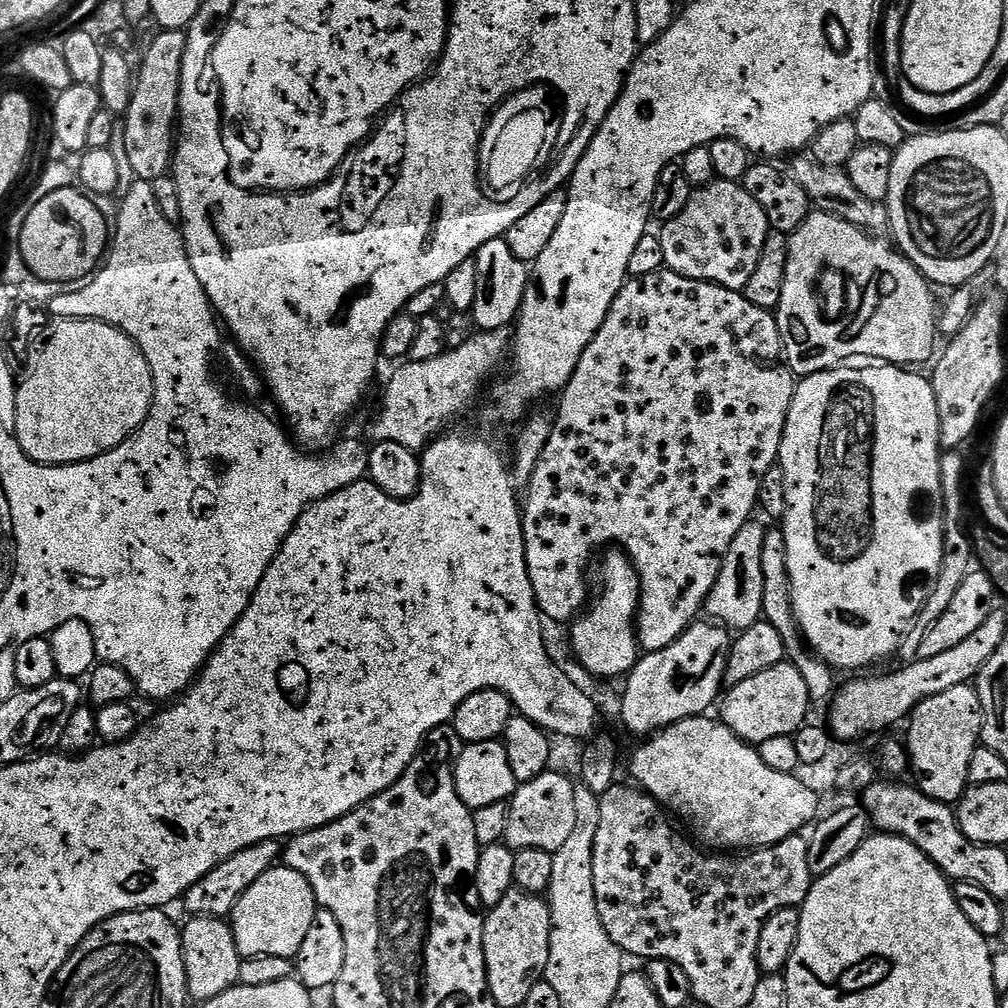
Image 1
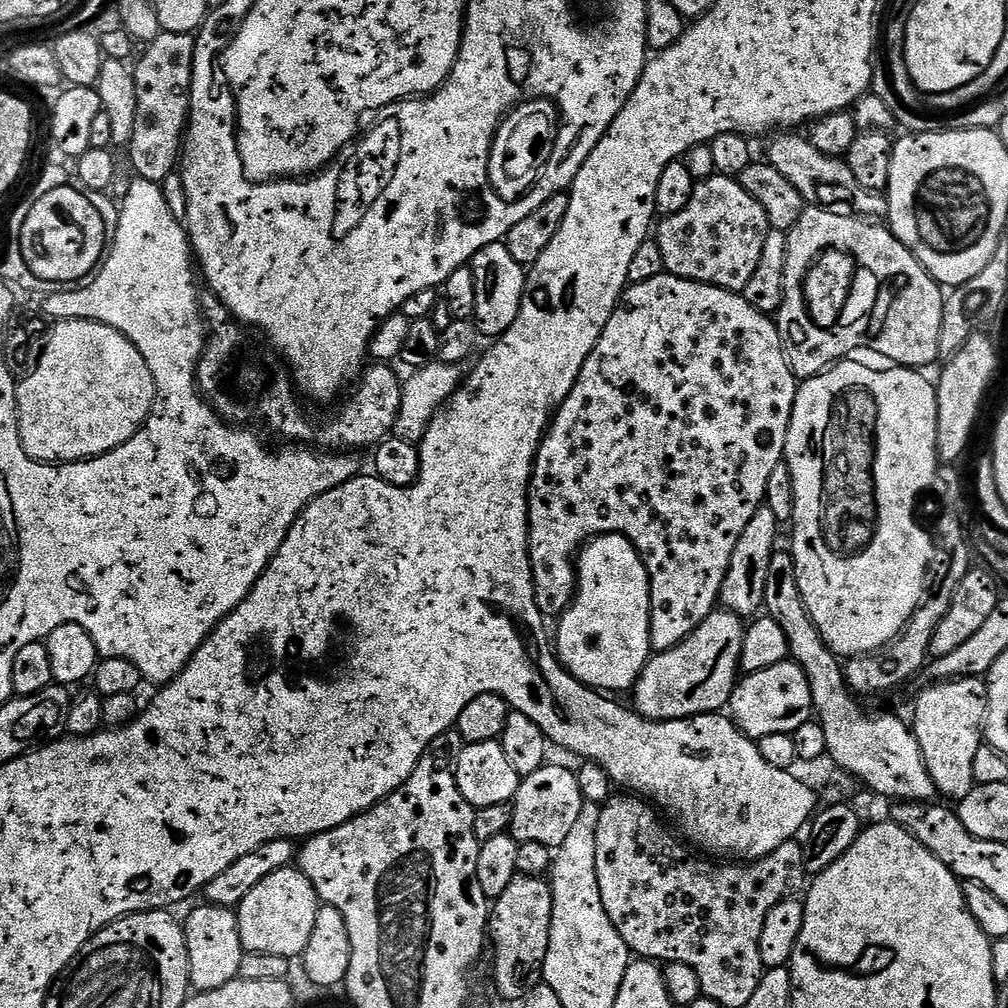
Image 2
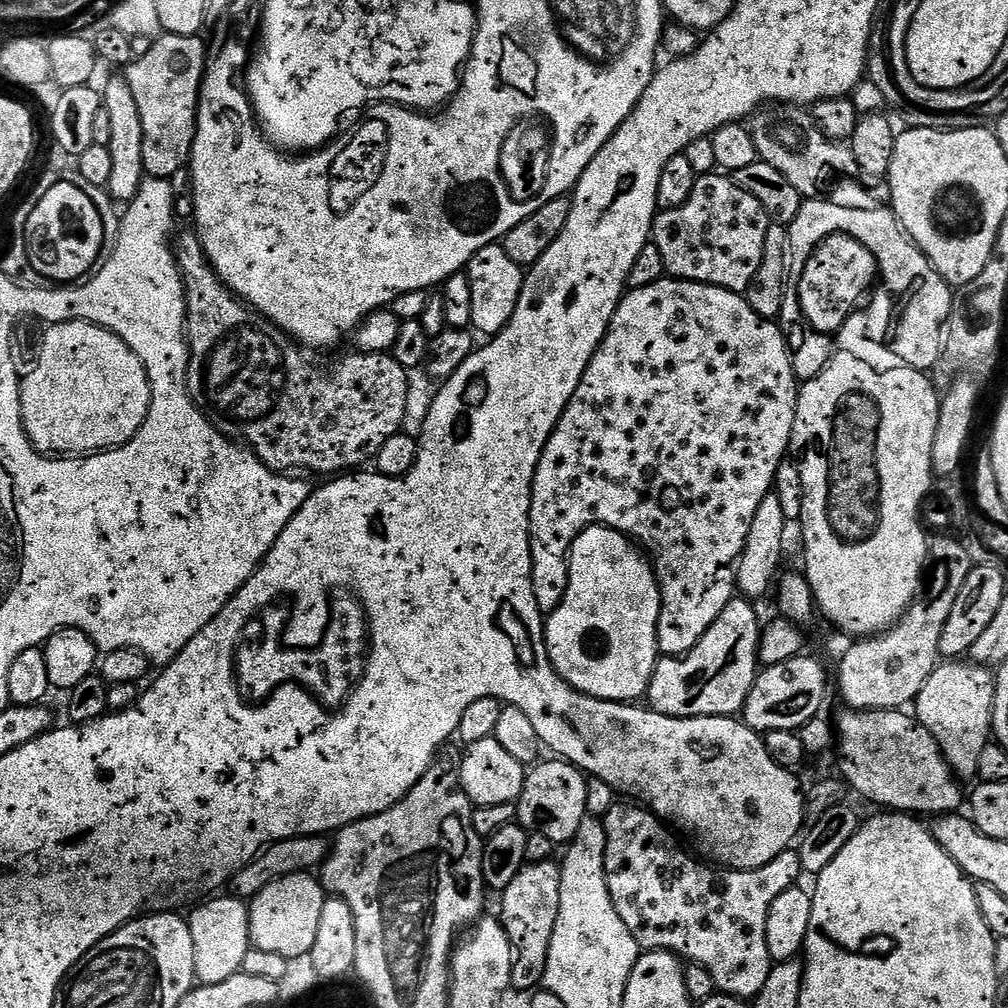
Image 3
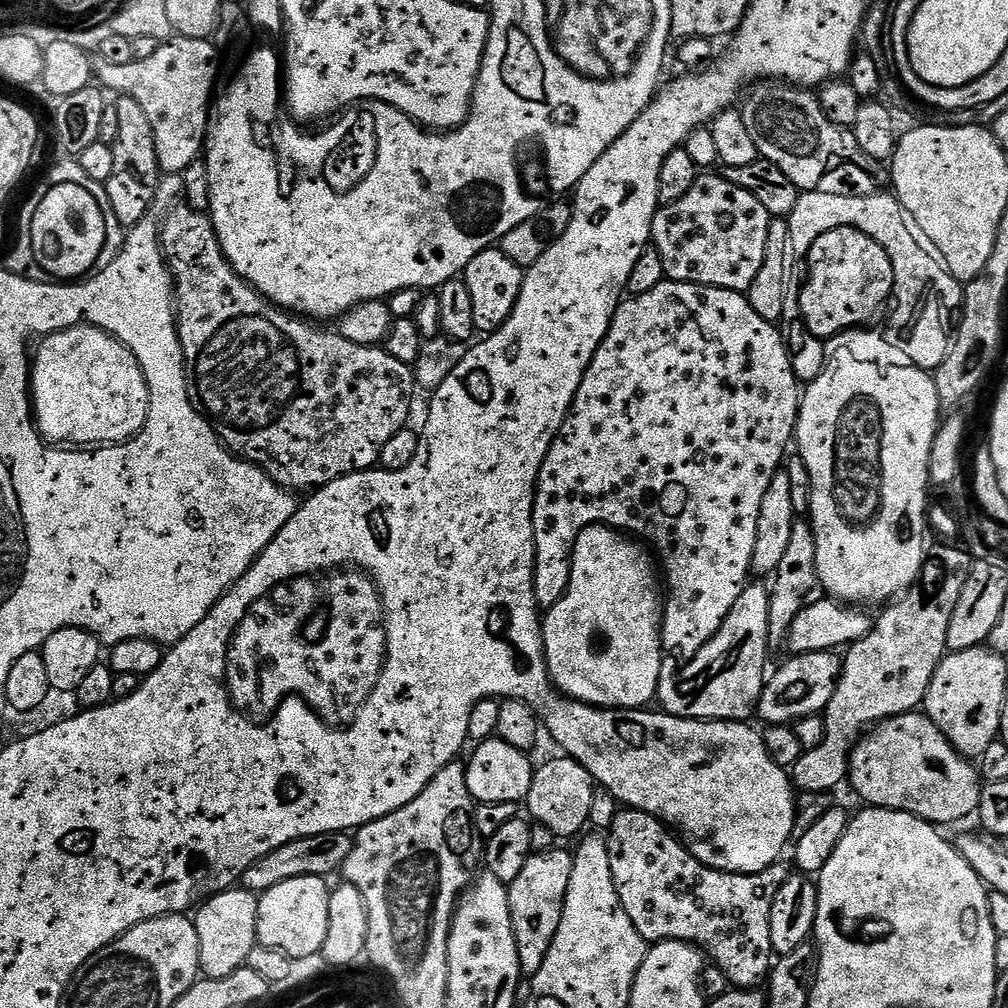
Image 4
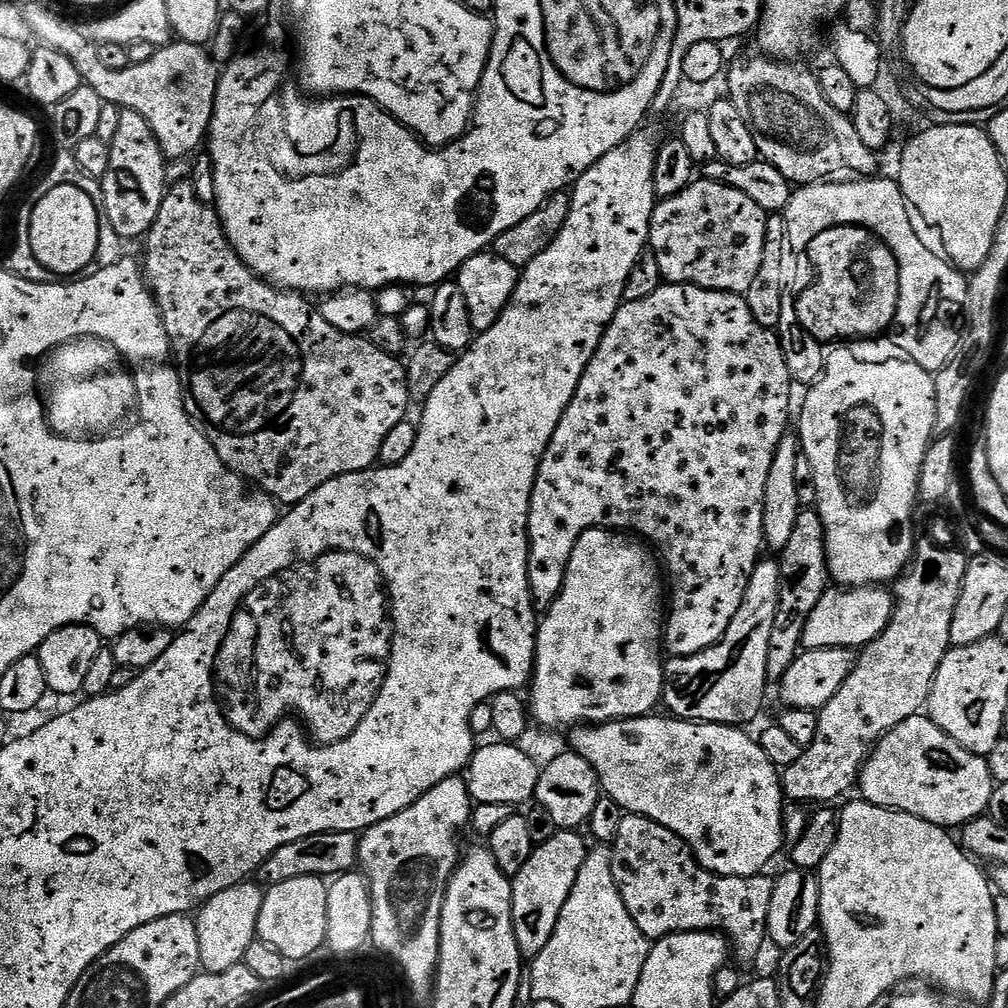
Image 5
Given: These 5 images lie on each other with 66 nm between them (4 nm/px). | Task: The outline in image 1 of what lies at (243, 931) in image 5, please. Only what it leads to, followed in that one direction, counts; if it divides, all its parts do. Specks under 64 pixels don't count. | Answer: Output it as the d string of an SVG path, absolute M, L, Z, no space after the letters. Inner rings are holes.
M192 916L189 921L180 933L188 995L196 1002L218 998L222 990L230 990L240 983L238 966L242 957L234 942L232 925L218 916Z

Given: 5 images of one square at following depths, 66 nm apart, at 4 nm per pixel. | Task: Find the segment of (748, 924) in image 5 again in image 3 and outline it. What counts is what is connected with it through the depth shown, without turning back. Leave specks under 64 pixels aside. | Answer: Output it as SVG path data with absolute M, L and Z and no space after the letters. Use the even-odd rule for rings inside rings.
M617 802L604 815L602 823L606 830L606 886L610 890L614 910L618 910L618 918L622 918L626 930L630 930L641 949L670 952L704 968L715 987L725 996L736 996L747 1001L755 998L762 986L766 986L766 978L770 978L774 963L770 950L766 950L766 918L778 894L786 894L786 890L794 887L799 881L796 879L802 876L799 851L789 850L778 854L778 858L766 862L766 866L761 868L717 870L701 862L695 855L687 856L676 845L675 838L671 836L673 833L664 821L643 806Z

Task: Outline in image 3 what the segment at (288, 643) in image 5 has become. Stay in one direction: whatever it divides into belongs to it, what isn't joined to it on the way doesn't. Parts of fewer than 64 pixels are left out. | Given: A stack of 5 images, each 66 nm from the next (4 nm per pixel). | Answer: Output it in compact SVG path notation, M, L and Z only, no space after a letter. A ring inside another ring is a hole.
M359 599L335 601L332 604L332 619L328 626L328 633L317 648L290 648L286 646L286 629L288 627L289 609L284 606L263 608L242 630L240 644L236 648L236 684L240 694L248 702L263 702L273 696L283 684L298 684L311 692L325 708L339 709L348 703L357 684L364 676L364 666L368 663L370 637L368 634L368 615L360 606Z

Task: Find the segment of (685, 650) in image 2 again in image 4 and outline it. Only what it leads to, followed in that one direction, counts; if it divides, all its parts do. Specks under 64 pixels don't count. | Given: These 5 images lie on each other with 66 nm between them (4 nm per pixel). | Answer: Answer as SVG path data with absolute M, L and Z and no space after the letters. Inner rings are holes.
M752 582L734 602L734 610L726 614L726 622L698 650L698 654L685 659L679 668L677 661L672 658L665 659L660 665L660 681L658 682L658 704L669 716L686 718L687 720L731 720L733 722L751 721L760 703L760 695L766 683L764 663L768 660L768 619L770 618L770 588L764 582Z

